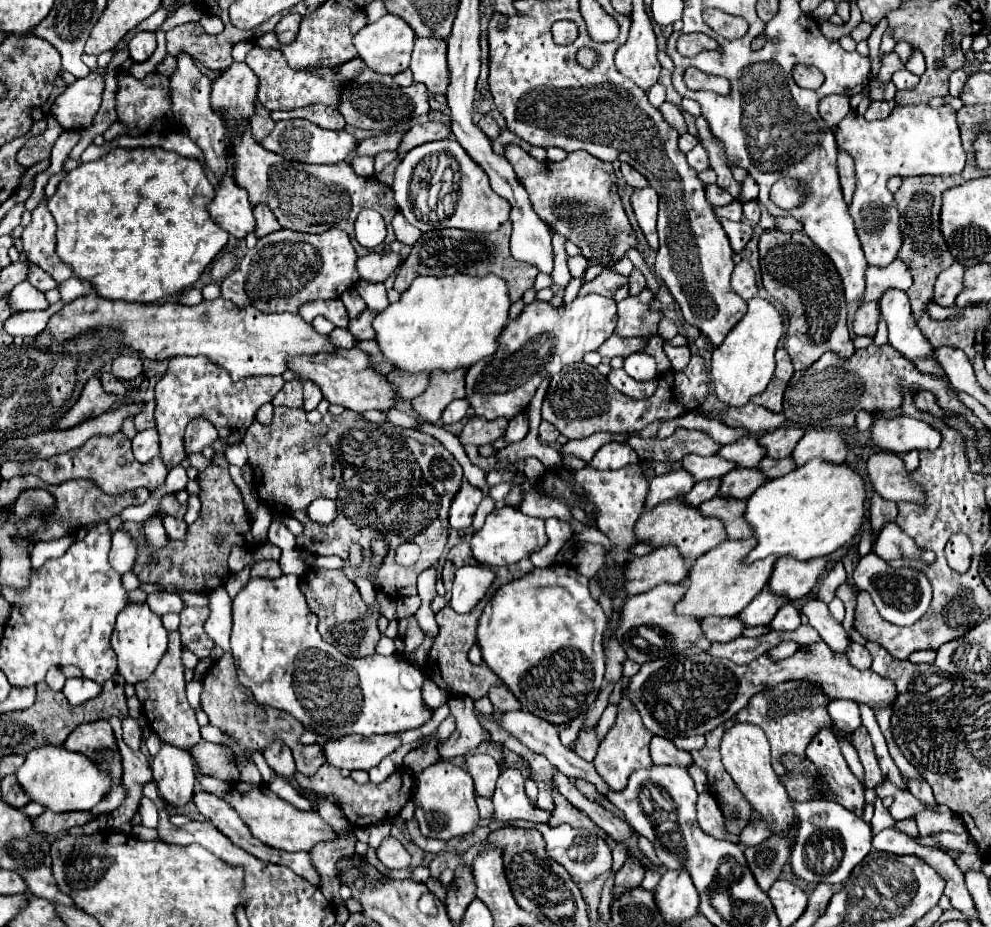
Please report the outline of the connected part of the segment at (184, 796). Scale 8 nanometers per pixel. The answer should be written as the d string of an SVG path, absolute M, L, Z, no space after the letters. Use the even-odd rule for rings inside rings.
M161 741L161 749L153 757L151 769L159 793L167 803L179 807L191 801L195 791L195 775L193 757L189 751L177 749L175 745L165 745L165 741Z

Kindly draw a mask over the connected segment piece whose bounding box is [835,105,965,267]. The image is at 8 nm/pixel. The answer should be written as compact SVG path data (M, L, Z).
M897 105L887 119L871 121L871 123L865 121L857 113L849 113L837 125L835 139L837 139L839 149L847 151L855 159L857 189L853 193L853 203L849 207L849 215L855 221L867 265L887 267L891 261L895 261L895 257L903 245L903 237L899 231L899 211L897 211L893 193L885 187L887 179L893 175L955 175L955 173L961 173L965 167L965 151L961 147L955 111L945 105L937 107L937 109L933 109L929 105L905 105L905 107Z

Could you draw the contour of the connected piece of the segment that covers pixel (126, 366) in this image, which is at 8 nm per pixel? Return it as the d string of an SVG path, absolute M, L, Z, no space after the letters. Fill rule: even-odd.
M119 355L113 359L111 373L121 381L133 381L143 371L143 361L139 355Z

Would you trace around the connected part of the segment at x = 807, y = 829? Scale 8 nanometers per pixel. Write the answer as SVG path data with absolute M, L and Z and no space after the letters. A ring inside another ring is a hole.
M807 801L793 803L799 815L799 833L797 843L791 853L793 873L807 883L841 883L849 877L853 867L865 859L871 851L871 825L861 817L849 813L845 807L835 801ZM837 835L837 851L833 851L833 837Z

